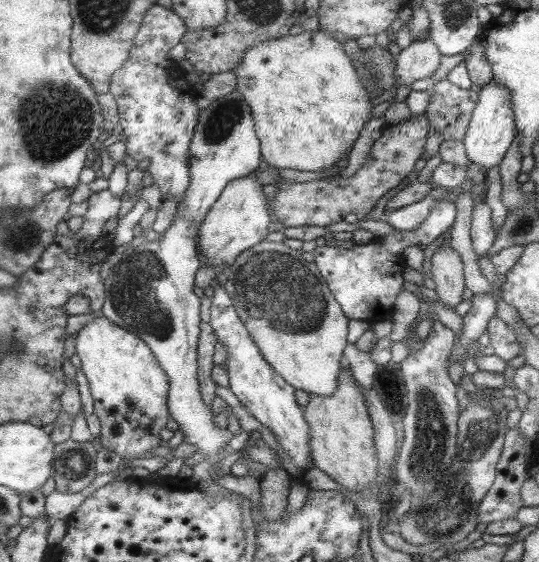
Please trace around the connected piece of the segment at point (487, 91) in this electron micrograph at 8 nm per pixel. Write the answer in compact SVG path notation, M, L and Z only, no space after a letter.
M492 80L481 86L477 102L471 112L462 143L465 147L466 159L488 170L504 160L505 153L516 138L516 115L513 113L511 95L500 83Z

